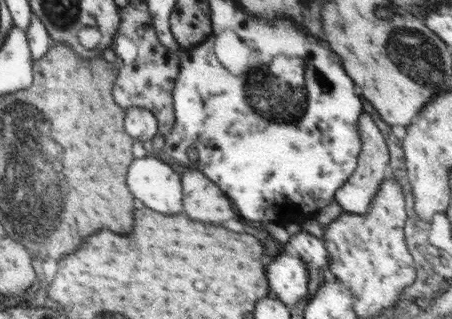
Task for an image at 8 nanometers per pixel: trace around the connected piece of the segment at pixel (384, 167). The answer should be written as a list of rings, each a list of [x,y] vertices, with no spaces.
[[[365,111],[358,121],[358,132],[361,140],[361,148],[358,155],[358,163],[342,187],[335,193],[336,202],[342,210],[348,213],[366,214],[370,200],[378,189],[378,184],[389,175],[389,151],[386,139],[381,136],[370,114]]]

